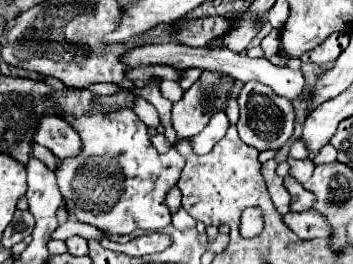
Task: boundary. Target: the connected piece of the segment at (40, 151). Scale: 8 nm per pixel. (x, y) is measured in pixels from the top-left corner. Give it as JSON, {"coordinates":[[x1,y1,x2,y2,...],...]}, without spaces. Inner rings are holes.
{"coordinates":[[32,144,32,156,44,160,44,164,48,164,52,170,56,168,56,156,52,156,52,152,48,152,44,146,38,146,38,144]]}

